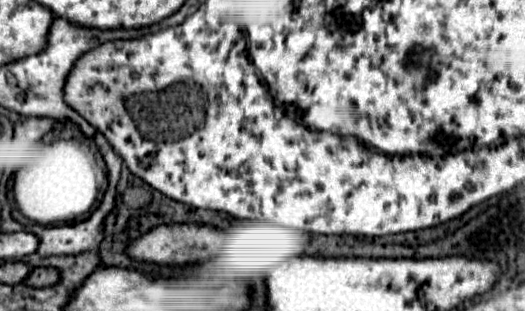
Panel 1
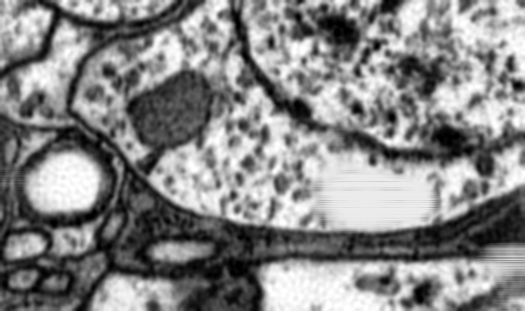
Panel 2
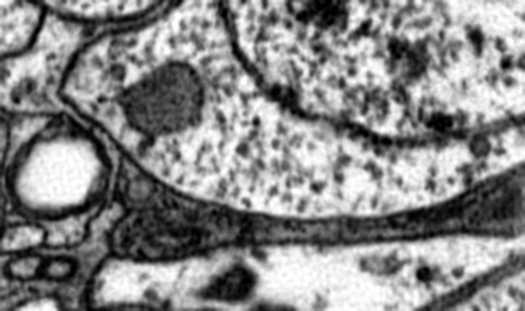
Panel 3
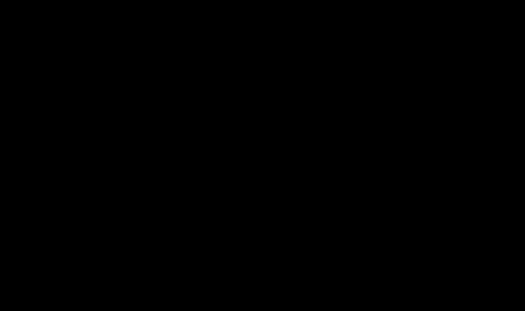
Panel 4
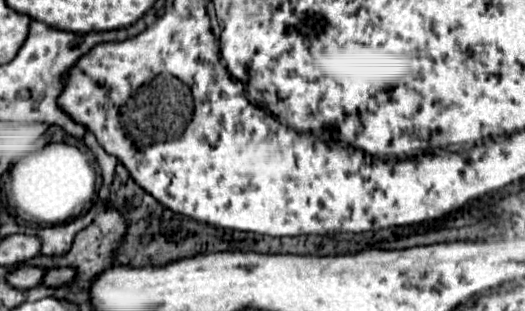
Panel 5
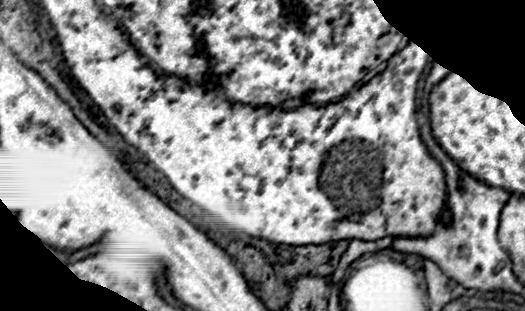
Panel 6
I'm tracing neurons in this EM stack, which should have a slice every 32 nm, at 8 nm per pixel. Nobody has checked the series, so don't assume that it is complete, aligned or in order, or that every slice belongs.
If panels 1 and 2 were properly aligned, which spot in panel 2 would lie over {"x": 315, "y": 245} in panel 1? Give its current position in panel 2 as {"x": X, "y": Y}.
{"x": 310, "y": 245}

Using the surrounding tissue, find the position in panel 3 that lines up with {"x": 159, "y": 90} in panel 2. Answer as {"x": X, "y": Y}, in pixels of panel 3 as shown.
{"x": 146, "y": 80}

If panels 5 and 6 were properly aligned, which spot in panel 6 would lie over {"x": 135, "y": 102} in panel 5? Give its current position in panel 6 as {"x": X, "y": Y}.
{"x": 377, "y": 187}

